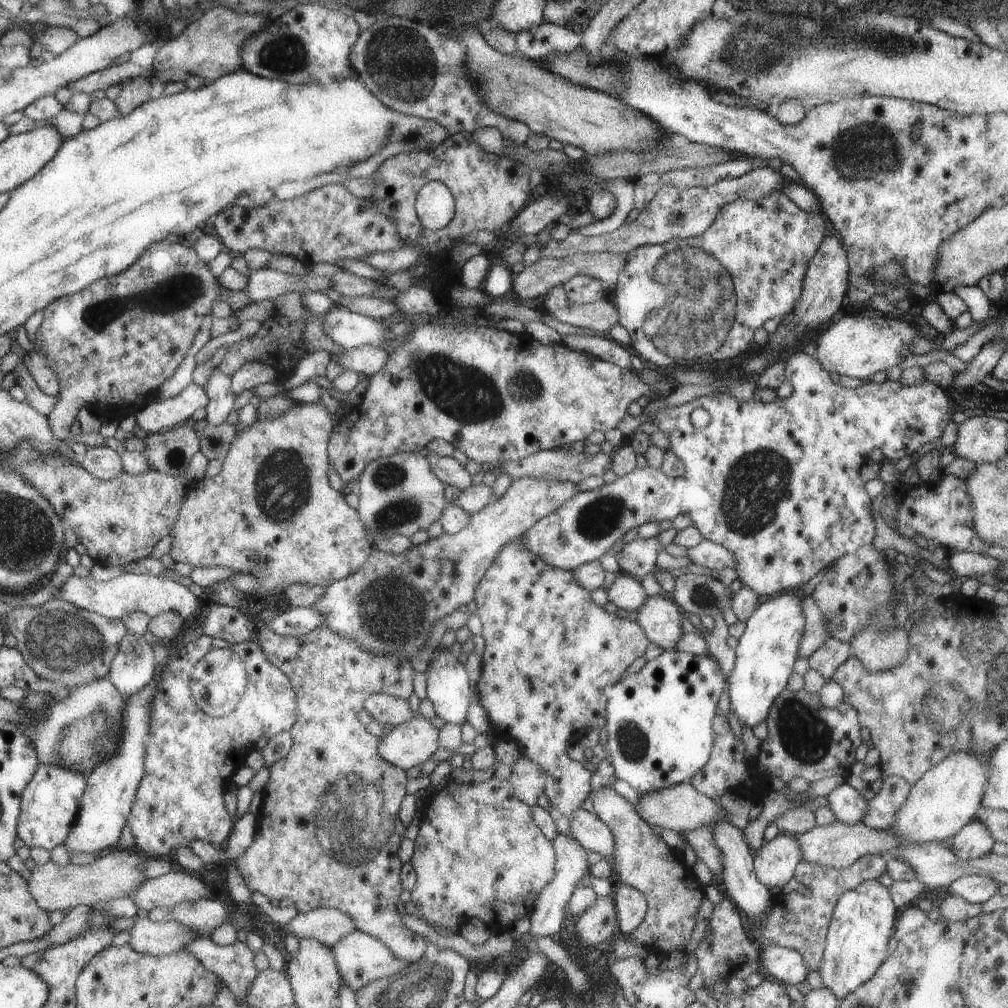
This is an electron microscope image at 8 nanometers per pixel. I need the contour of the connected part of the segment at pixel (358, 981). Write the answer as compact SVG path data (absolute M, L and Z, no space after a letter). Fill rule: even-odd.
M358 930L351 932L339 943L336 943L332 947L332 952L335 953L336 962L343 980L353 988L354 992L366 983L371 983L374 979L395 975L410 966L407 960L397 957L388 948L388 945L384 944L384 941Z

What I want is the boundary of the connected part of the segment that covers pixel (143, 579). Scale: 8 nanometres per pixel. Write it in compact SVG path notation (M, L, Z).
M124 573L122 576L106 582L98 582L90 576L80 577L73 574L60 591L59 598L56 599L68 601L80 608L113 619L123 619L134 611L142 611L150 618L167 612L175 612L186 622L190 622L190 618L198 610L198 598L188 590L186 585L160 575L156 577L151 574Z

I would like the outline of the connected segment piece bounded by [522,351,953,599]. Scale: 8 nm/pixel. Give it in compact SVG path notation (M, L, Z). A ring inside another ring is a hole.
M798 351L786 361L786 379L793 386L791 396L774 399L773 402L764 403L755 399L739 401L735 396L728 393L714 391L712 395L702 395L690 402L676 405L673 407L664 407L657 410L650 418L649 422L656 424L659 430L665 432L668 438L667 450L672 451L679 456L684 463L685 473L679 477L669 477L665 475L661 469L653 469L646 467L639 469L636 467L627 475L618 477L614 482L602 485L593 491L580 491L578 495L567 500L558 510L551 512L550 515L540 519L530 531L526 532L522 538L526 540L525 548L533 555L540 557L546 564L550 566L573 571L581 564L590 563L591 560L598 559L605 552L611 552L611 546L623 536L632 530L638 528L645 522L662 522L663 520L672 520L680 515L688 515L693 525L699 529L704 538L712 542L725 546L730 552L733 552L737 568L734 569L738 573L739 579L743 586L749 586L757 592L760 598L767 599L769 597L780 596L780 593L796 593L804 587L804 585L817 573L838 560L842 555L853 553L864 545L870 545L872 540L876 540L876 536L880 536L880 524L876 524L876 516L872 516L872 496L868 495L868 484L864 482L864 476L860 472L864 472L864 465L868 461L872 461L878 454L885 456L887 460L898 461L906 454L916 454L920 446L926 442L932 442L936 438L941 438L946 424L952 420L952 411L950 410L950 400L944 394L944 390L937 384L926 379L923 383L908 386L902 384L901 381L887 379L882 383L876 383L873 380L866 384L861 384L854 389L846 388L838 382L830 379L830 373L820 364L818 359L810 355ZM695 408L705 408L710 416L710 424L703 427L694 427L690 421L690 414Z

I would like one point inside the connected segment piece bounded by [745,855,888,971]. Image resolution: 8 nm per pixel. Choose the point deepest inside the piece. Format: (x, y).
(796, 921)

